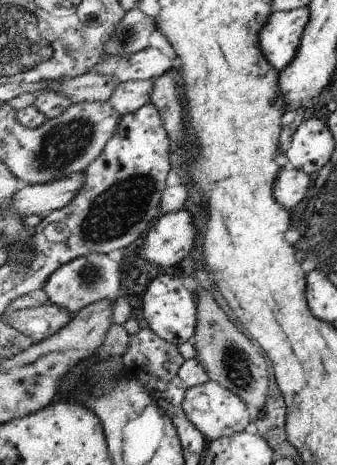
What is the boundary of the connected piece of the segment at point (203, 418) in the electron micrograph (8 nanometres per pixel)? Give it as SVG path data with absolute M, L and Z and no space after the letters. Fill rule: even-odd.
M213 379L198 386L190 386L184 395L183 409L191 423L211 442L243 432L253 419L246 402Z

